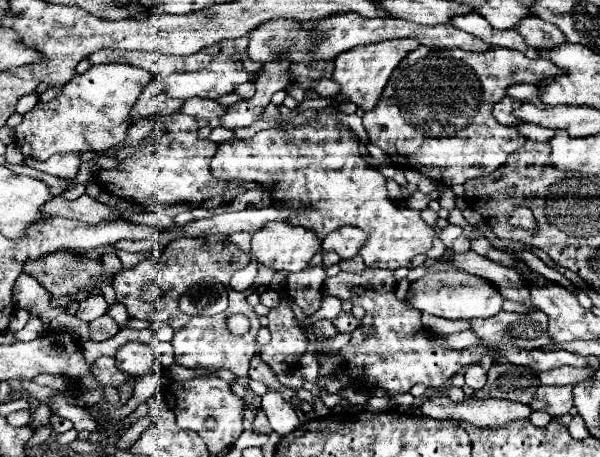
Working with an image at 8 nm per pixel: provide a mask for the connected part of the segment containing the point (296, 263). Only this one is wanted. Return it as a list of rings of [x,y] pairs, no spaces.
[[[271,221],[259,231],[255,231],[251,237],[251,255],[255,257],[255,261],[275,271],[301,271],[309,265],[315,253],[319,253],[319,239],[313,233],[307,233],[307,229],[293,227],[285,221]]]

